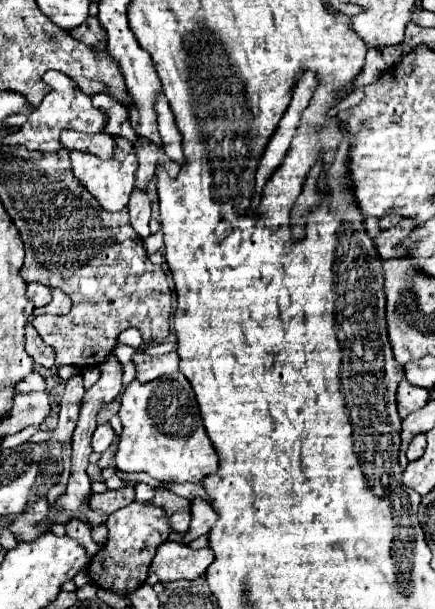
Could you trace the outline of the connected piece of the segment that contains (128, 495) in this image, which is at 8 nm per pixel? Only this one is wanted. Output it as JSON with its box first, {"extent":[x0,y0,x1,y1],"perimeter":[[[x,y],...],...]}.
{"extent":[90,484,134,514],"perimeter":[[[128,484],[118,490],[106,490],[102,494],[92,494],[90,508],[102,510],[104,514],[112,514],[112,512],[120,510],[122,506],[128,506],[132,500],[134,500],[134,488]]]}

